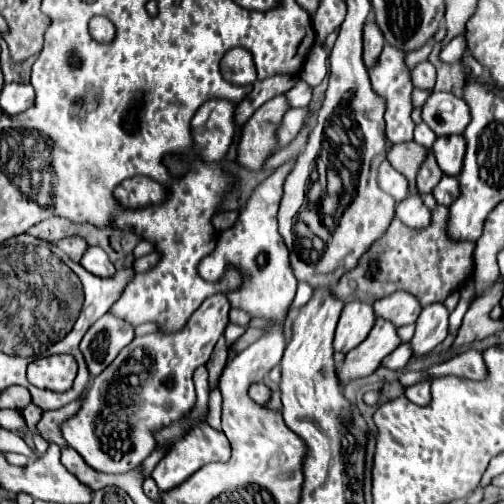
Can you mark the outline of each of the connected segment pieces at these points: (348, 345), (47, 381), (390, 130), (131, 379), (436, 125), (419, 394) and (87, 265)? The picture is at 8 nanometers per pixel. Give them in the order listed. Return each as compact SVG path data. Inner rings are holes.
M361 302L345 304L335 330L335 340L333 340L335 352L347 354L349 350L353 350L359 342L367 338L373 324L375 324L375 312L369 304Z
M53 354L31 362L27 366L27 380L37 388L63 392L71 388L75 372L77 372L77 364L73 356Z
M385 44L379 62L369 69L369 76L372 88L375 93L385 99L385 122L387 122L387 138L393 144L401 144L413 138L413 120L411 120L411 74L405 68L405 52L399 52L397 48L391 48Z
M215 294L193 312L181 332L171 336L163 332L145 334L125 346L119 356L93 380L81 410L61 424L67 446L75 448L93 470L105 474L135 470L155 450L153 432L171 424L195 406L197 396L193 372L197 366L207 364L213 346L229 324L229 310L231 304L227 296ZM119 412L123 412L129 434L121 434Z
M433 92L423 106L423 122L437 136L463 134L471 122L471 112L463 98L449 92Z
M419 382L405 388L405 396L417 406L427 406L431 402L431 382Z
M95 246L87 248L87 252L85 252L83 260L81 260L81 266L83 266L87 272L99 276L99 278L111 278L111 276L115 276L115 272L117 272L115 266L111 264L109 256L107 256L101 248L95 248Z

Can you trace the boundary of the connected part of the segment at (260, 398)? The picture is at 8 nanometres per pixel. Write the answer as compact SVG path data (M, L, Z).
M259 382L259 384L253 384L253 386L249 388L249 396L251 396L257 404L267 404L269 398L271 398L271 390L269 390L269 386L265 386L263 382Z

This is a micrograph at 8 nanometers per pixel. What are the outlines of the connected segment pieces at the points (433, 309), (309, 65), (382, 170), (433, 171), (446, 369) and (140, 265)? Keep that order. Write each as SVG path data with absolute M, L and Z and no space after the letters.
M431 304L423 308L417 320L415 336L409 340L409 346L415 358L425 356L447 338L447 318L449 318L449 312L445 304Z
M315 44L311 54L307 56L307 62L303 64L301 68L301 74L303 74L303 80L309 84L309 86L319 86L323 82L323 78L327 76L327 54L325 50L321 48L321 44Z
M383 162L383 164L379 166L379 176L377 176L377 180L379 180L379 186L381 186L387 194L391 194L397 202L401 202L403 198L407 198L407 186L409 186L409 182L407 182L407 178L405 178L403 174L399 174L391 164Z
M427 156L427 164L423 164L423 168L419 170L419 176L417 176L417 190L421 194L431 194L433 188L439 184L443 172L435 160L435 156Z
M467 350L455 358L451 358L445 364L437 364L429 368L429 374L433 378L439 376L449 376L449 374L459 374L459 376L469 376L471 380L485 380L487 378L487 366L483 362L483 354L477 350Z
M151 252L151 254L147 254L147 256L143 256L143 258L139 258L139 260L135 260L133 262L133 272L145 272L145 270L149 270L149 268L153 268L153 264L159 260L159 254L157 252Z

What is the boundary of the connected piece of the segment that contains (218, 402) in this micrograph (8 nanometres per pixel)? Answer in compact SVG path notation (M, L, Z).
M219 388L210 392L209 395L209 412L207 416L208 424L218 431L221 429L221 414L222 414L222 396Z

